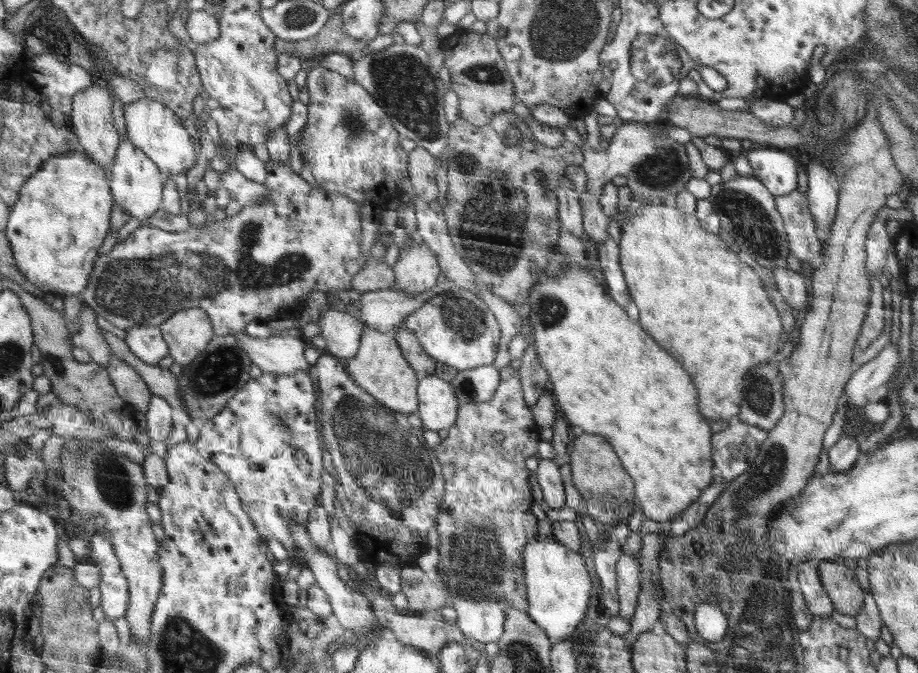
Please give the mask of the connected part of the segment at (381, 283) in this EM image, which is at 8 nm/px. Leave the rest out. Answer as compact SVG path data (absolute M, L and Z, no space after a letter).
M369 258L367 266L352 279L351 290L365 293L382 289L394 289L396 277L394 268L384 262Z

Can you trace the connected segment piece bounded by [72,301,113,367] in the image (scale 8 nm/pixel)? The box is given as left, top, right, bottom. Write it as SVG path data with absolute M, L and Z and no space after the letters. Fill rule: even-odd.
M82 301L82 313L80 315L83 327L82 330L72 339L76 347L84 347L93 358L93 362L106 367L111 365L113 348L106 340L103 329L98 326L98 312Z

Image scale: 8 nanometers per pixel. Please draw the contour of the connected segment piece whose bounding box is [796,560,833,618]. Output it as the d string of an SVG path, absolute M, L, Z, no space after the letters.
M806 562L798 563L796 566L798 574L798 584L800 584L800 592L804 595L804 601L809 608L809 612L814 618L830 618L833 611L833 604L823 586L817 570L817 563Z

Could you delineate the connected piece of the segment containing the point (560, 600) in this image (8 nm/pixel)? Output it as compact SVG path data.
M553 535L528 543L524 561L527 568L528 597L531 600L525 613L546 631L553 644L562 642L584 618L592 590L590 572L578 551L562 546Z

